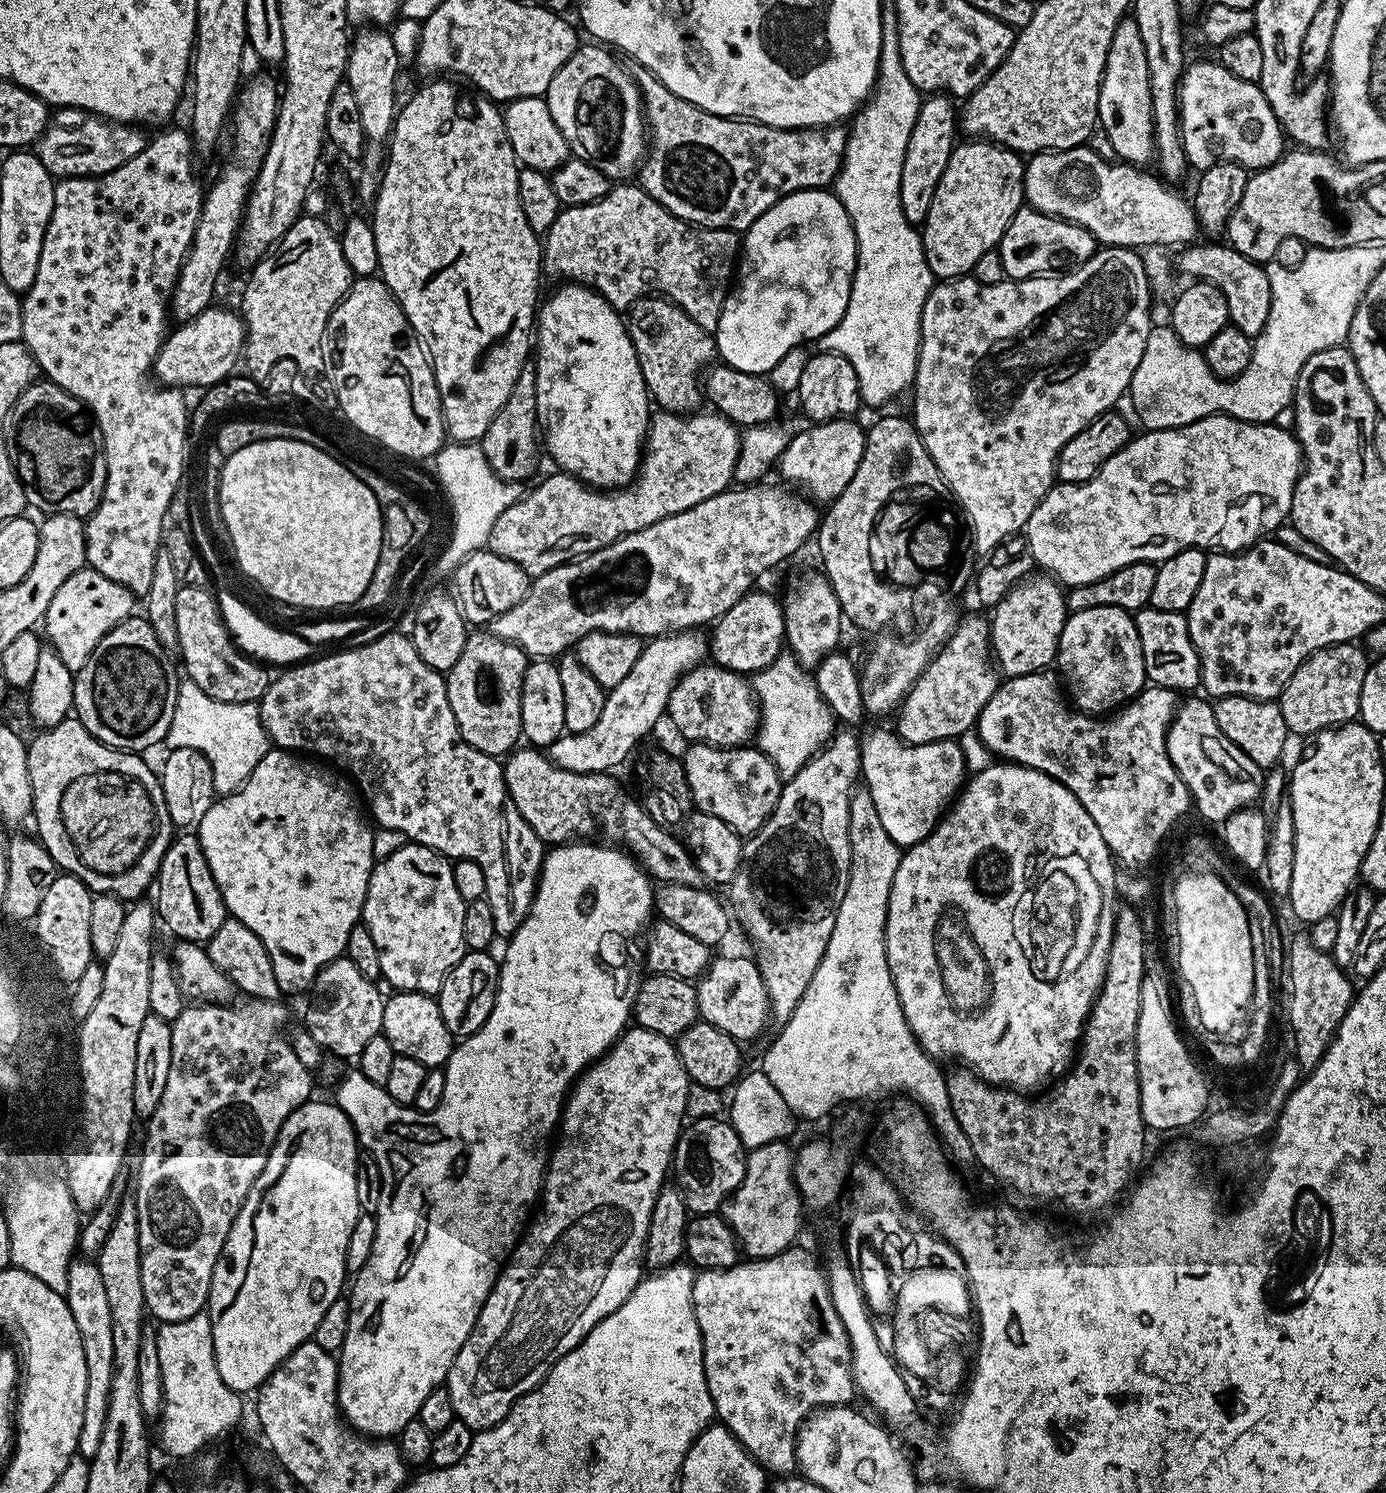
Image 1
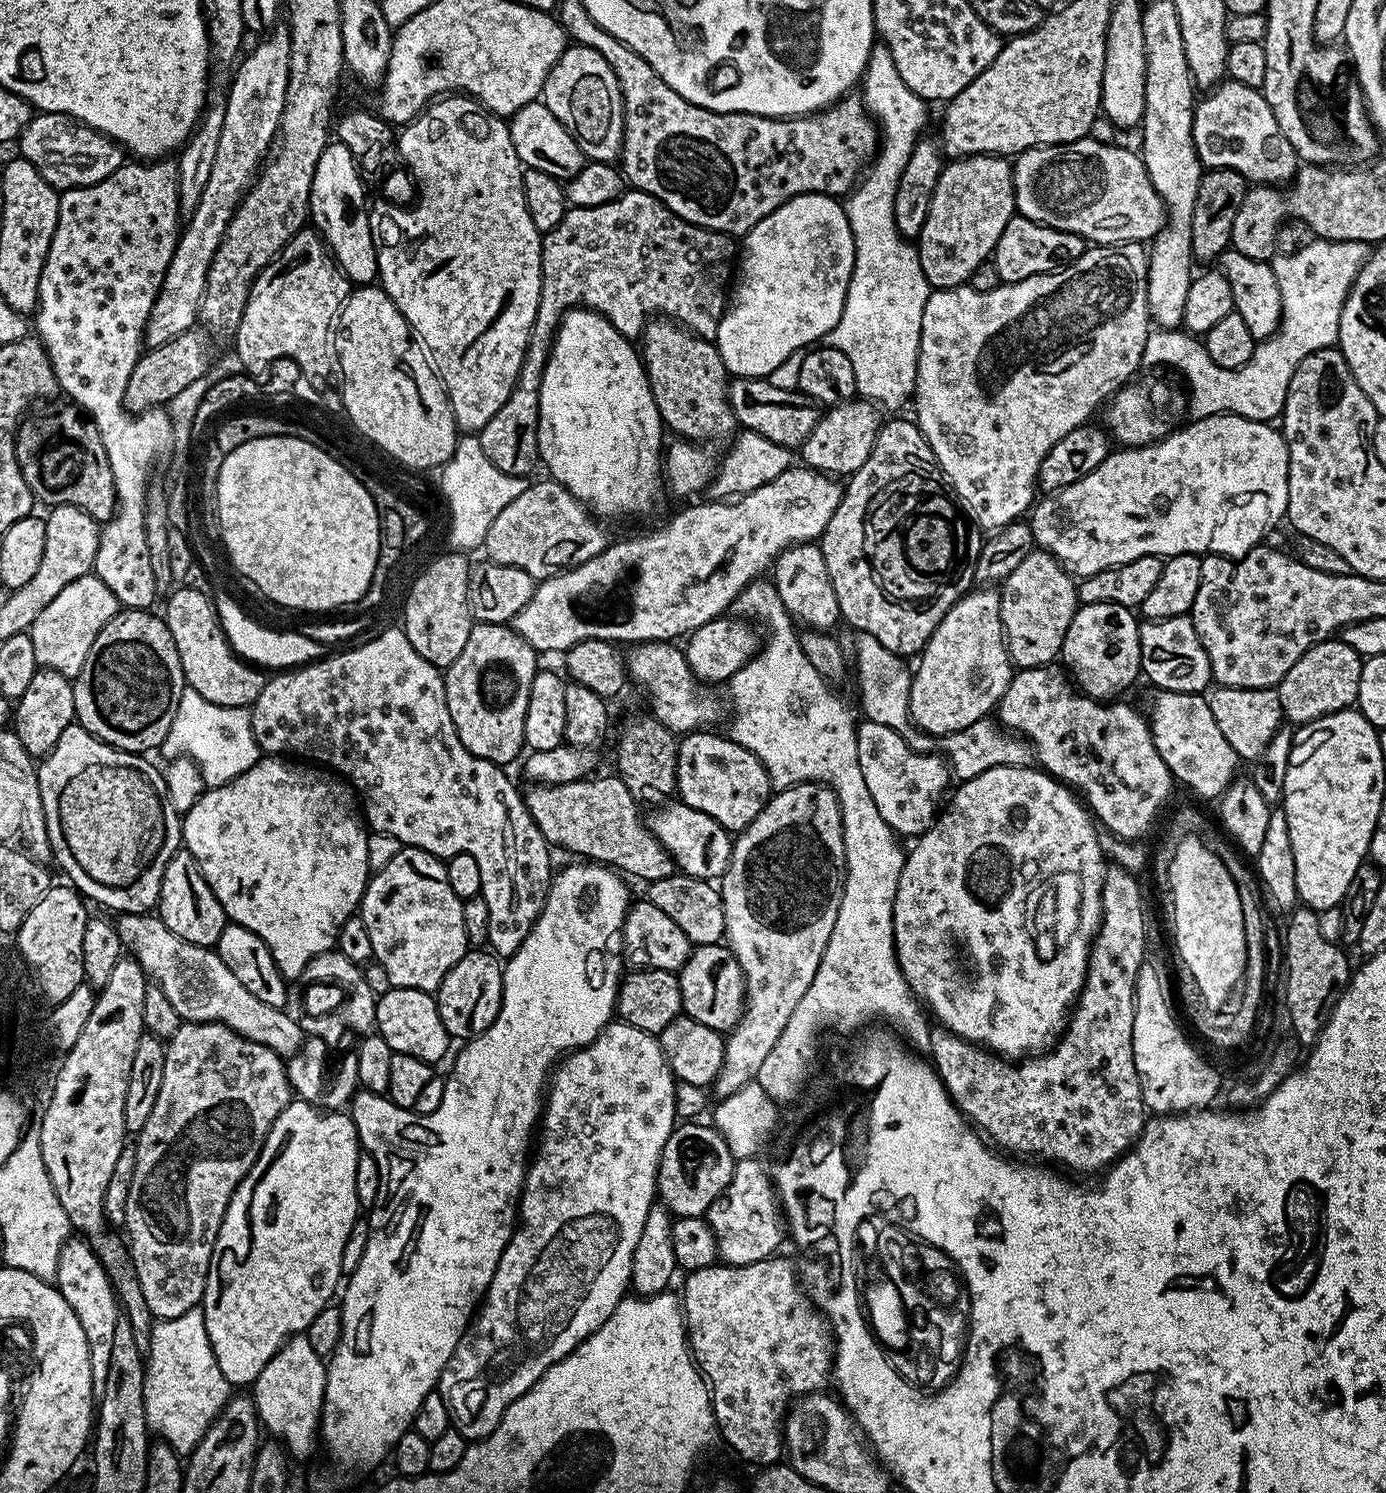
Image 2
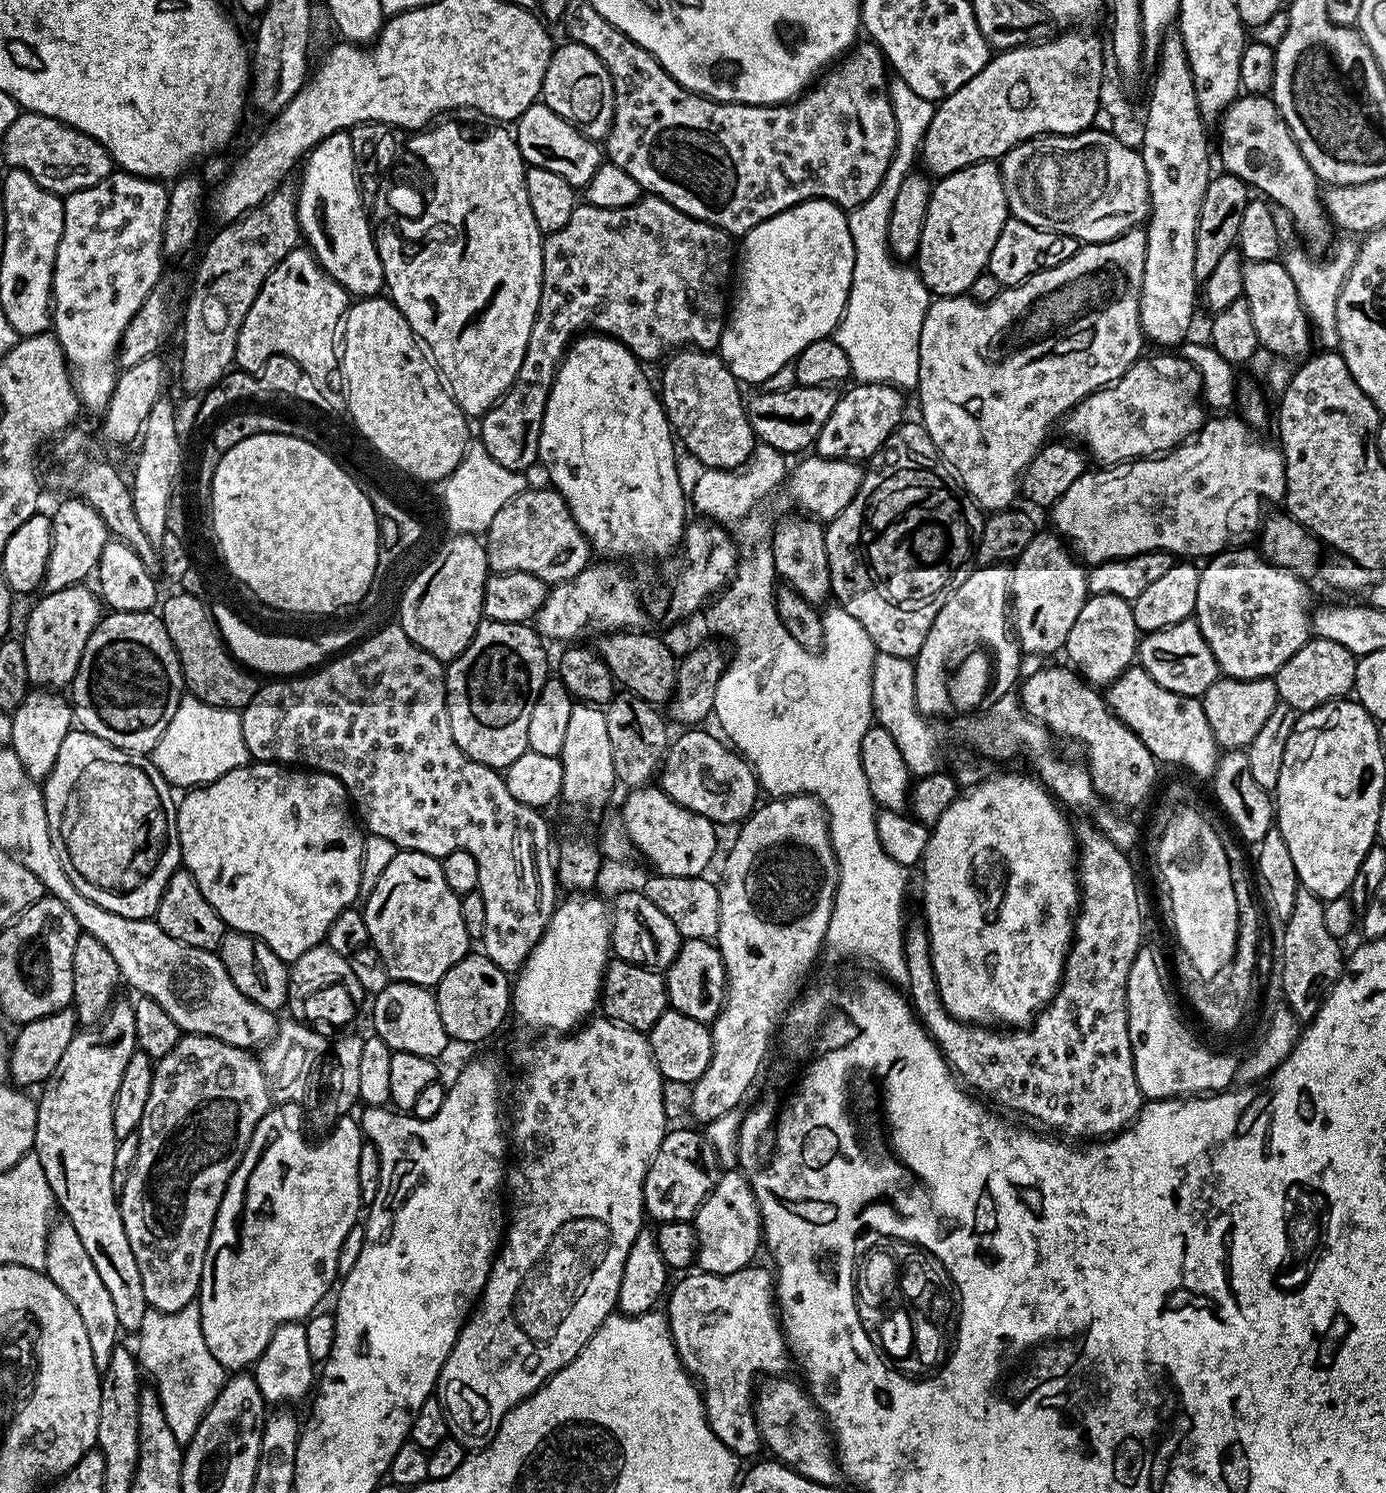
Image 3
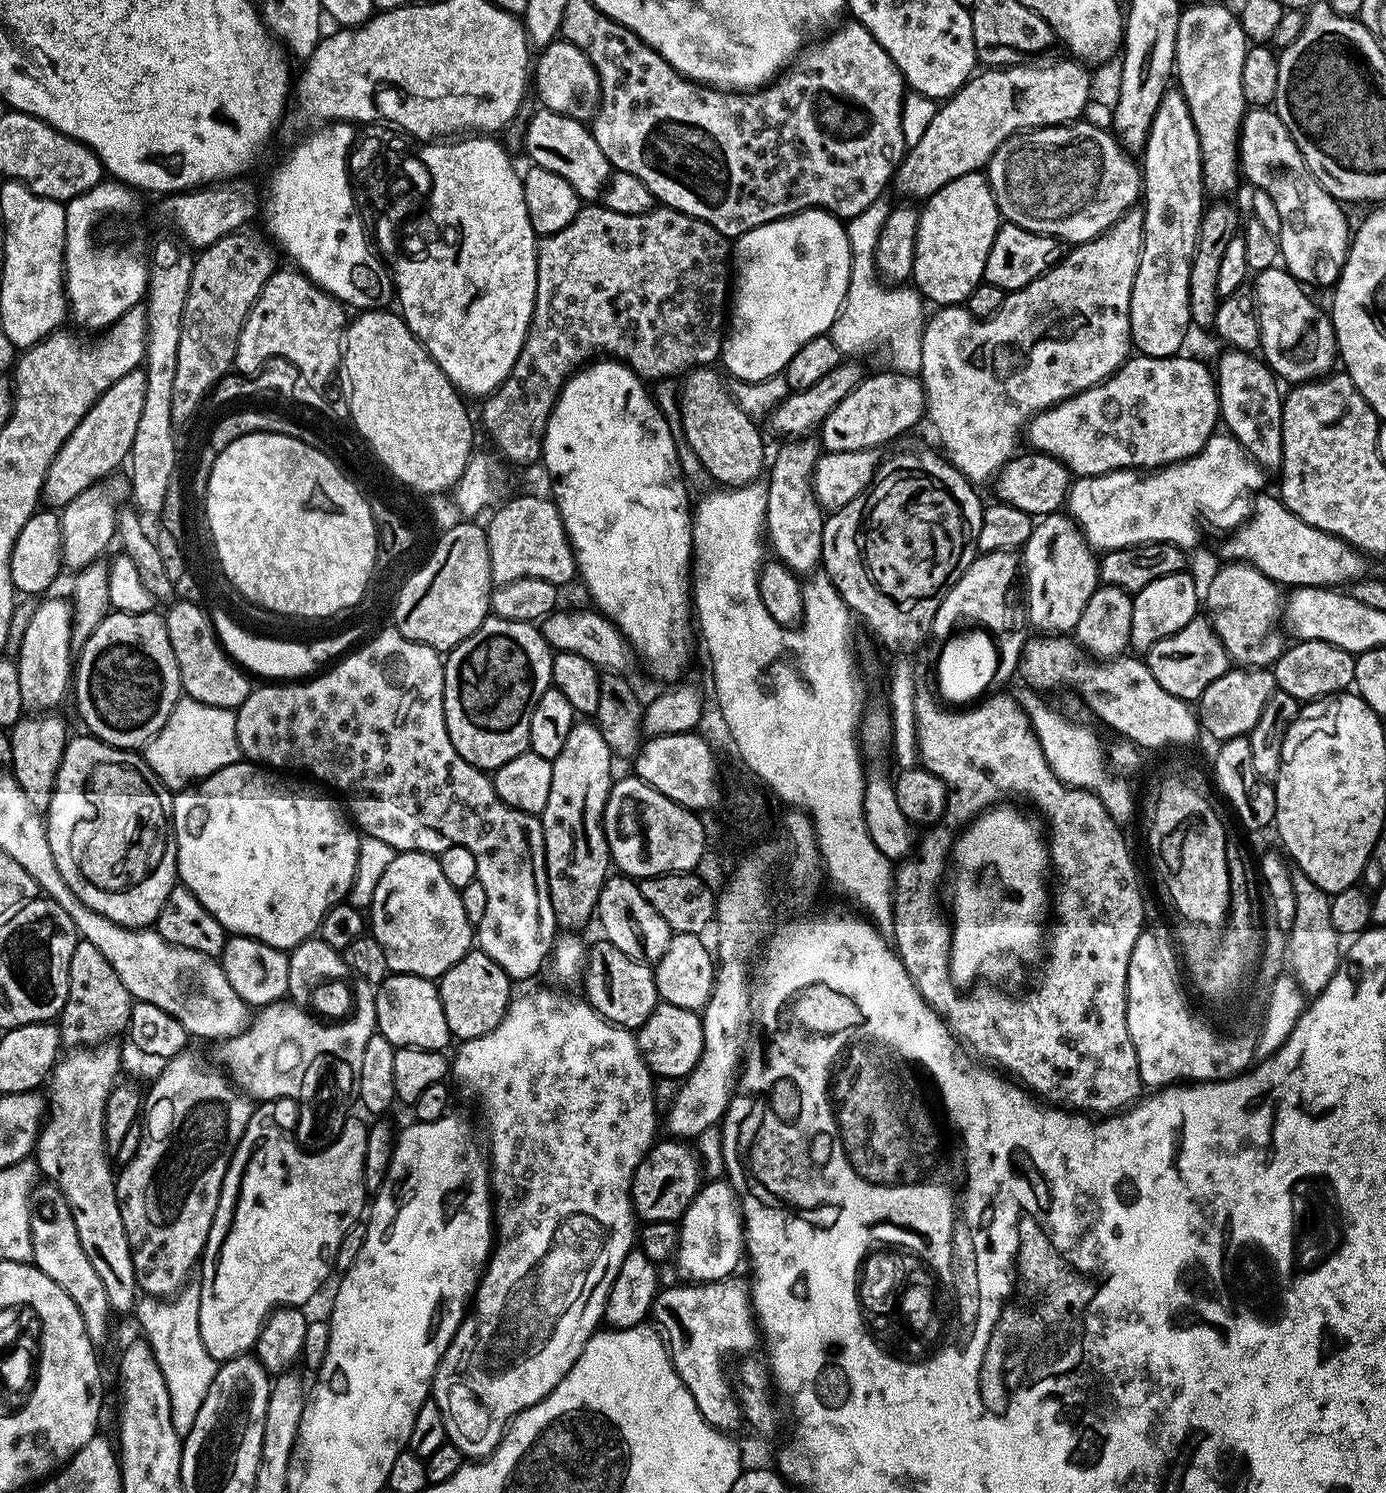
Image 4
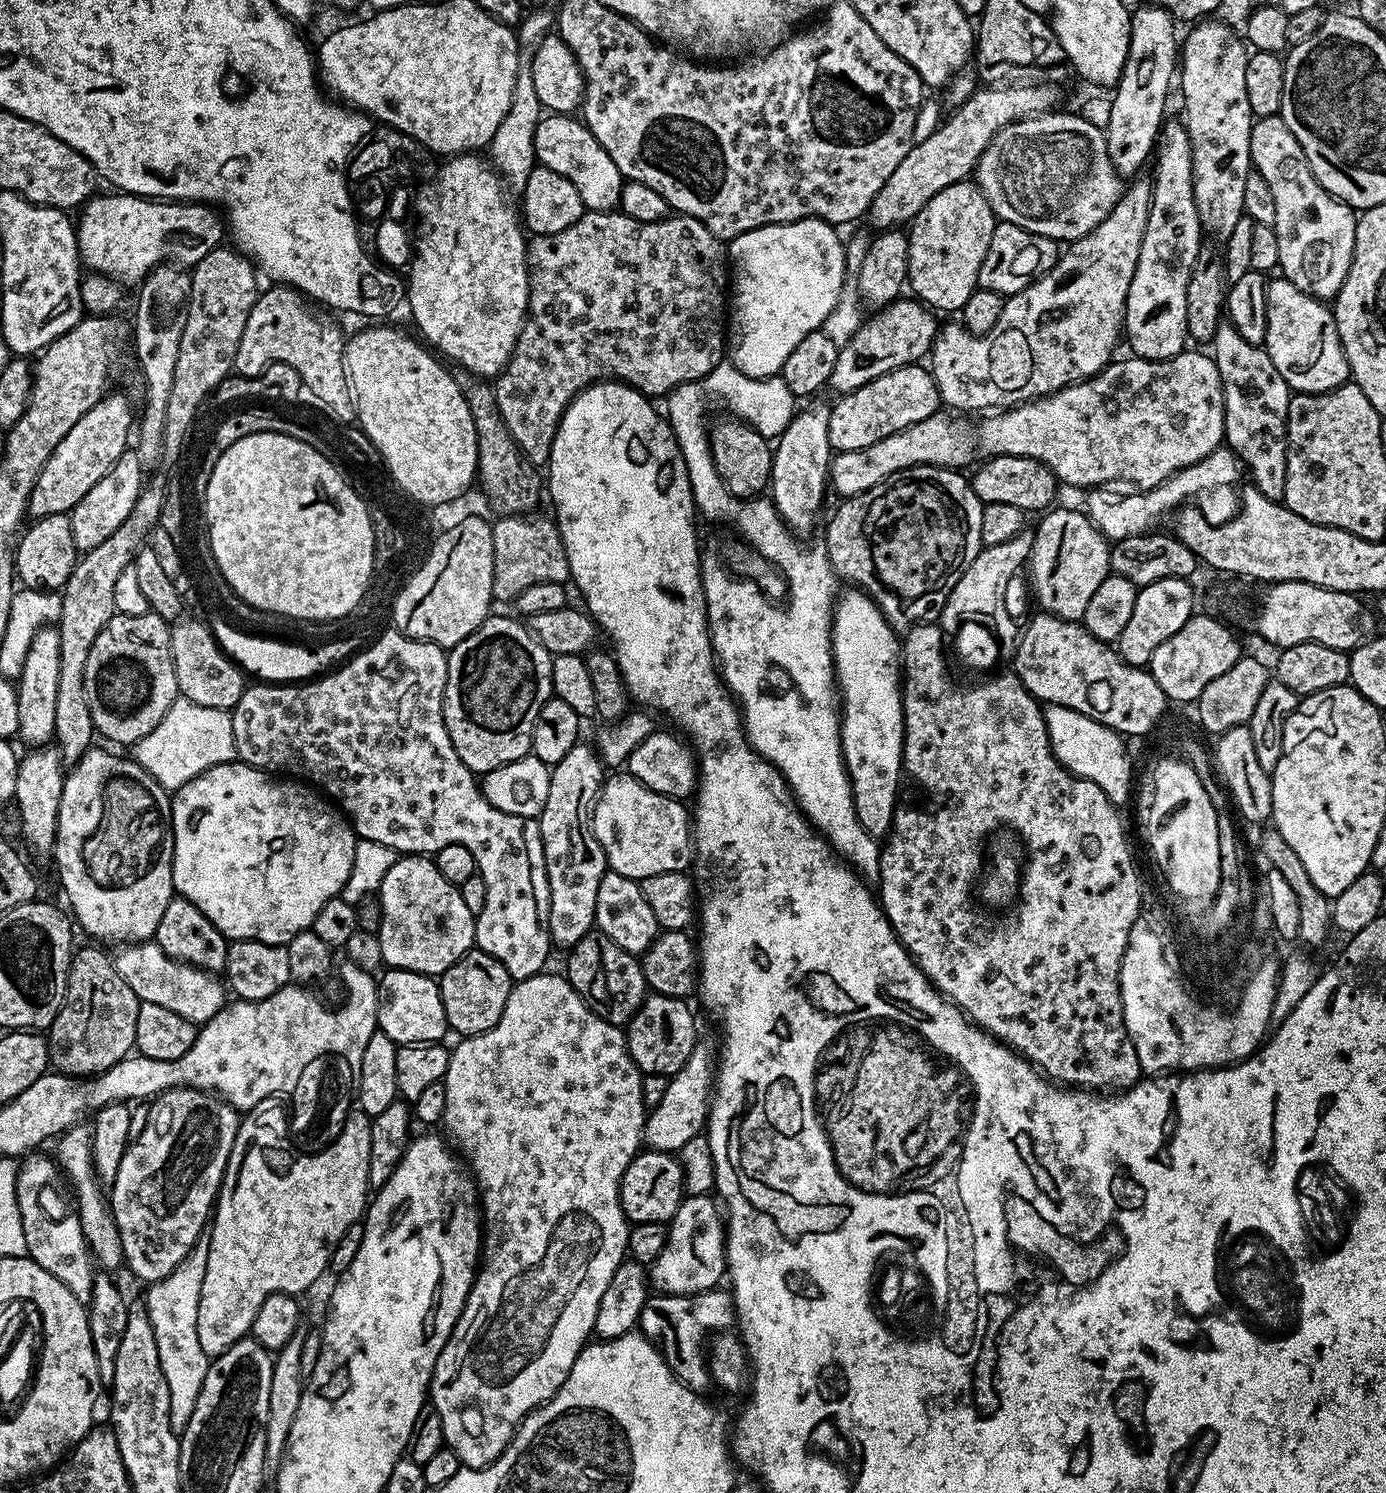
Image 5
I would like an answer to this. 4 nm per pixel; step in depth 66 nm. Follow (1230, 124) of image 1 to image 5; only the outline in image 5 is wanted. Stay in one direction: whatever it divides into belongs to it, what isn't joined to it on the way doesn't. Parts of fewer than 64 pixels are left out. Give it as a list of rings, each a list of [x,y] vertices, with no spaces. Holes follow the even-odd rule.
[[[1262,116],[1253,123],[1250,134],[1250,154],[1255,171],[1266,178],[1274,190],[1278,238],[1278,268],[1283,279],[1294,282],[1298,290],[1308,292],[1317,300],[1331,301],[1338,293],[1354,254],[1357,213],[1336,197],[1325,192],[1314,178],[1298,138],[1290,134],[1286,122],[1278,116]]]

